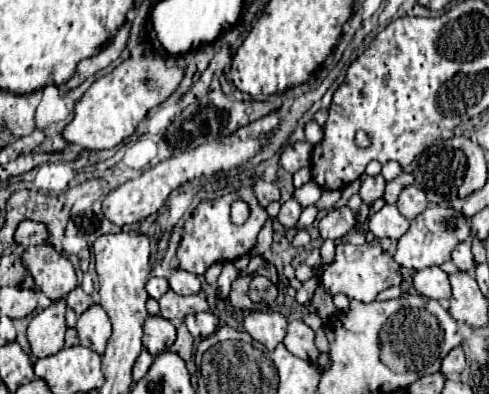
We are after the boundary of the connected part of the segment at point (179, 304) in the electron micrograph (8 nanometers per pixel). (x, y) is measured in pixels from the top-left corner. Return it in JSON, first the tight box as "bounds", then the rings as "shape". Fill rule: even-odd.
{"bounds":[159,289,209,321],"shape":[[[171,289],[159,299],[159,305],[161,305],[161,317],[165,317],[169,321],[179,321],[189,313],[199,313],[199,311],[209,309],[209,305],[203,297],[199,297],[199,295],[183,297],[183,295],[173,293]]]}

